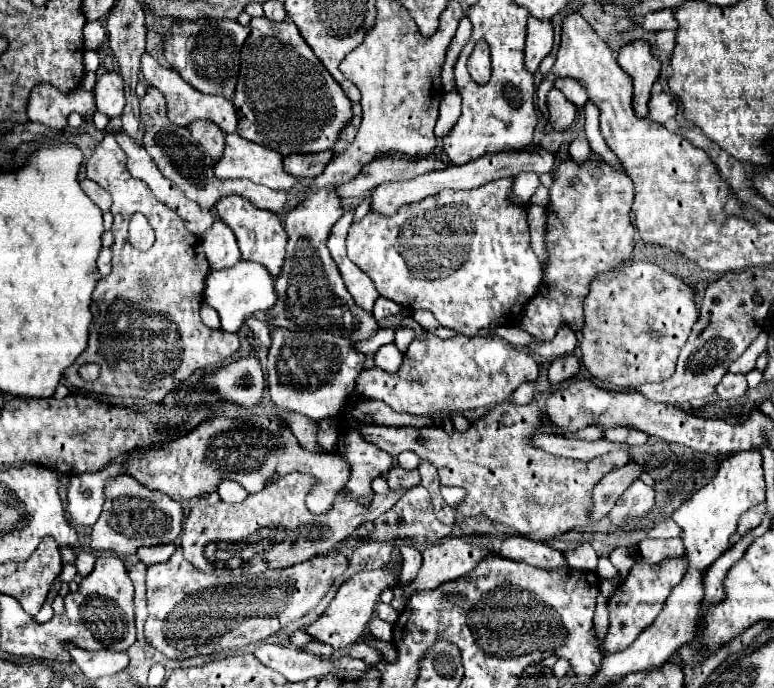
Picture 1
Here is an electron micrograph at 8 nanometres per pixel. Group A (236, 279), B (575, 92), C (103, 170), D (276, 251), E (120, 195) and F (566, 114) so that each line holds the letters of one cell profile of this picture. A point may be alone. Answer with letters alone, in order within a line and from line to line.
A
B
C E
D
F

